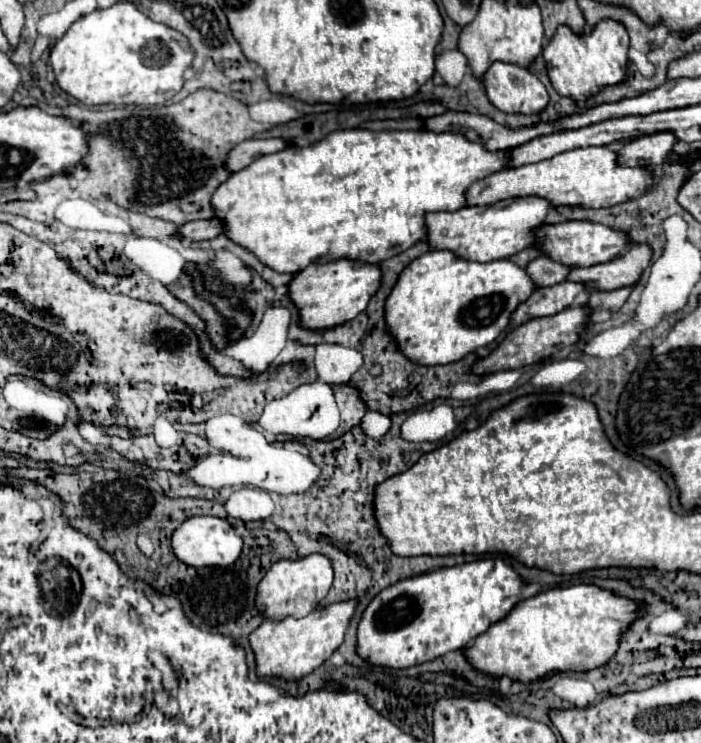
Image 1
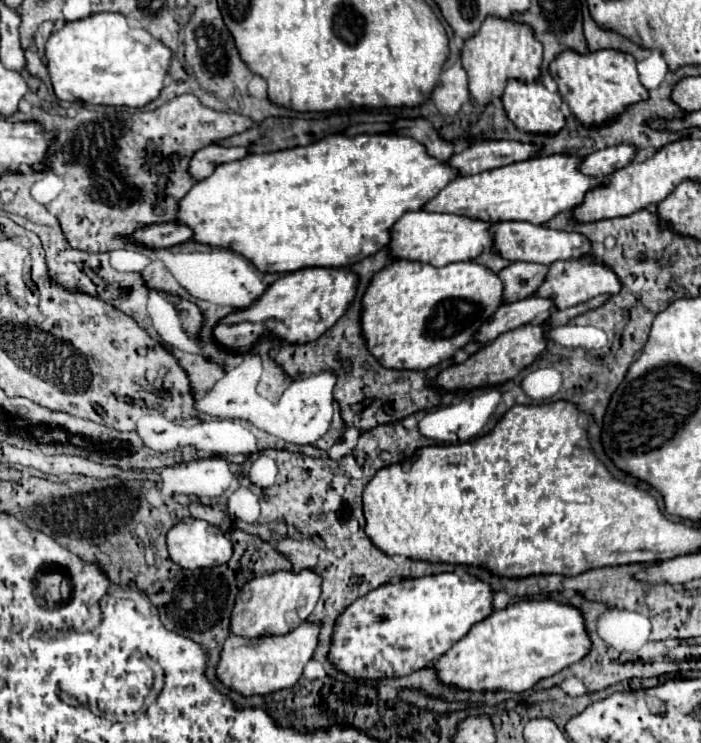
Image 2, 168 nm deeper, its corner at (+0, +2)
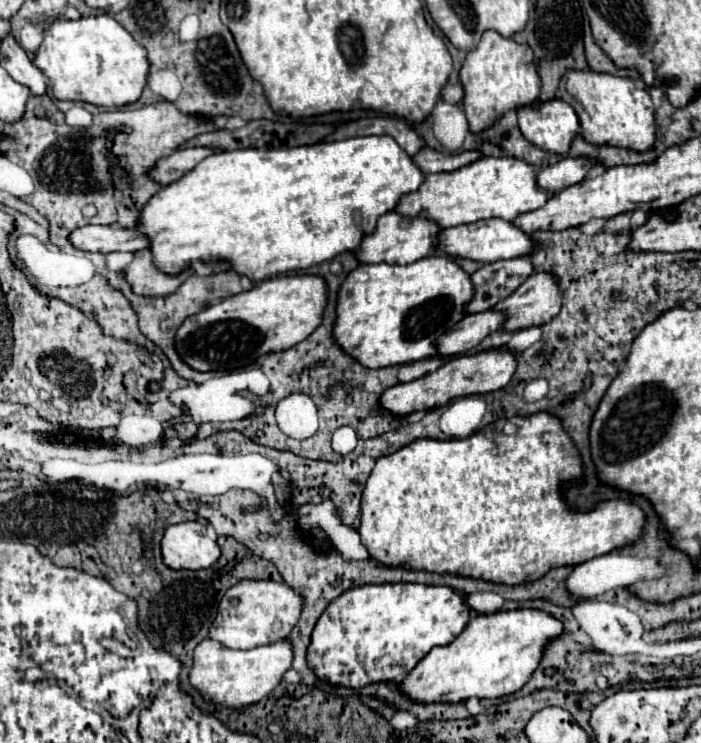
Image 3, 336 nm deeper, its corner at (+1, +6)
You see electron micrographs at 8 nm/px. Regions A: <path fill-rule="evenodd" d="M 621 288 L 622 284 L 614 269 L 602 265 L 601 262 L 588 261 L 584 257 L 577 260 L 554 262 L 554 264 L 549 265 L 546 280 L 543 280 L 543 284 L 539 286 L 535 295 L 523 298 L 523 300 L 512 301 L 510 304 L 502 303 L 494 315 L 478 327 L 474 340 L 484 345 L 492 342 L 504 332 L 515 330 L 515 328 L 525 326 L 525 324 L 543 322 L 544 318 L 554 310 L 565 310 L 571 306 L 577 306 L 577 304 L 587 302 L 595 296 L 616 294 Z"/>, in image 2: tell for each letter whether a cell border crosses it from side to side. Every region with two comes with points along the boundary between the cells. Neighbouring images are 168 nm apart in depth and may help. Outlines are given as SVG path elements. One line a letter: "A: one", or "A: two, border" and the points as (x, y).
A: two, border (533, 295), (549, 296), (553, 301), (555, 309)

